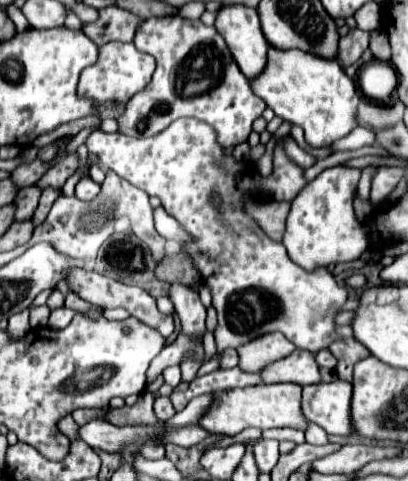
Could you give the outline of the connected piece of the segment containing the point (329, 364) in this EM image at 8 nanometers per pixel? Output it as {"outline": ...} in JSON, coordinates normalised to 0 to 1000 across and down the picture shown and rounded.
{"outline":[[[787,728],[787,732],[777,732],[777,736],[772,736],[772,748],[777,748],[782,761],[806,765],[806,769],[816,769],[816,765],[826,761],[826,748],[821,748],[821,740],[816,740],[806,728]]]}

